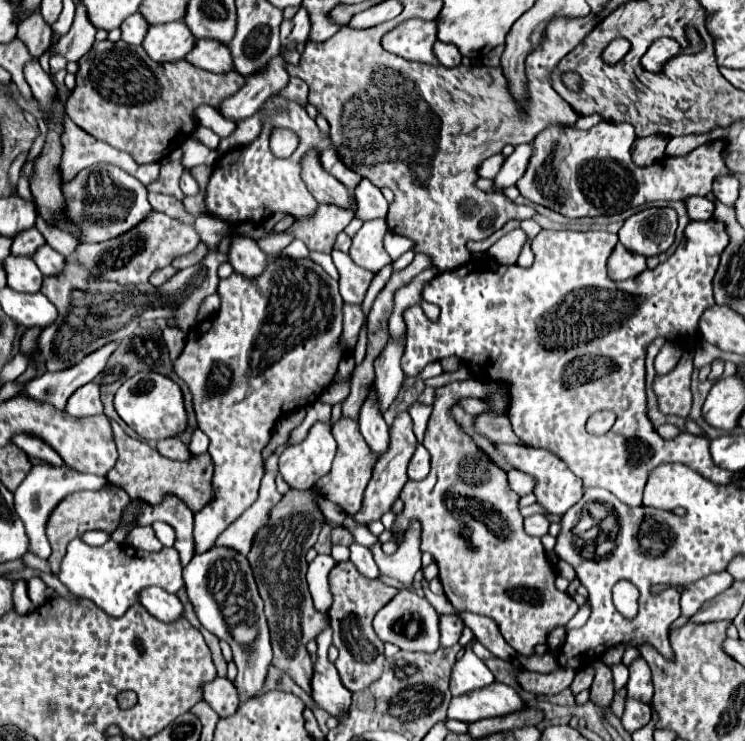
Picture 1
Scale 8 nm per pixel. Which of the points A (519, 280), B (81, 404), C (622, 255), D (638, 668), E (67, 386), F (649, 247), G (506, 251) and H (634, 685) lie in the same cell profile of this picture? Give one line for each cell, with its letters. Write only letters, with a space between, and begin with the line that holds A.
A
B
C
D H
E
F
G

